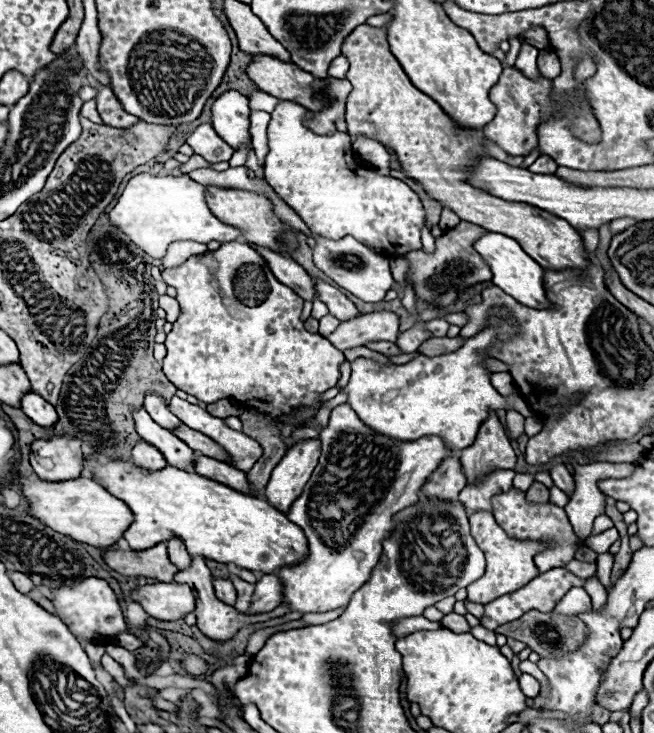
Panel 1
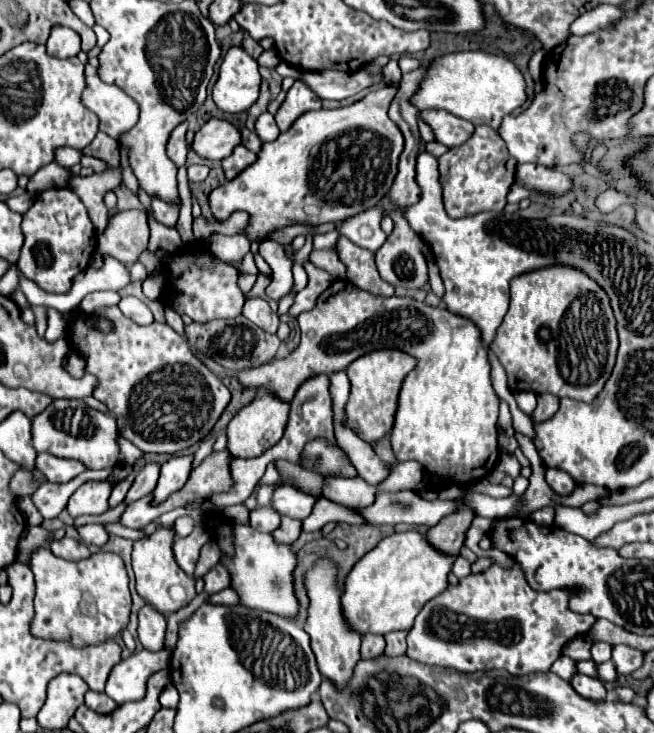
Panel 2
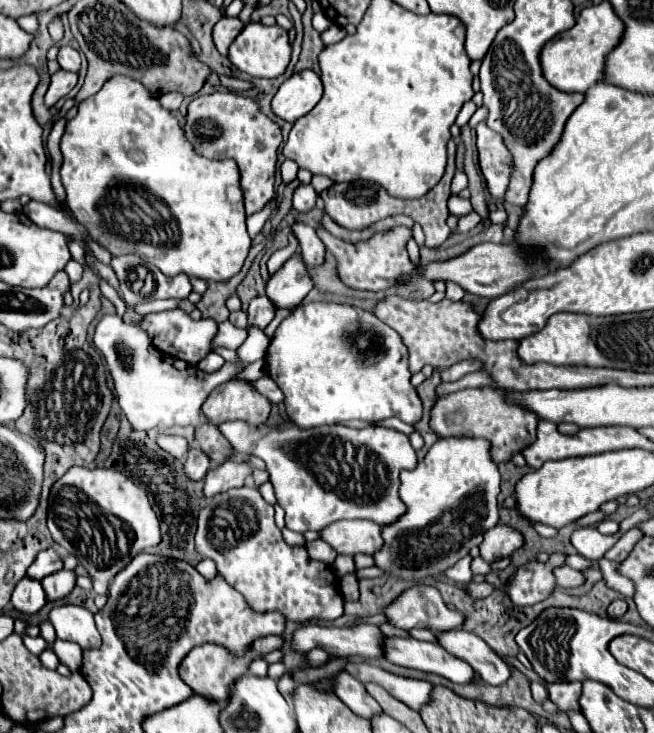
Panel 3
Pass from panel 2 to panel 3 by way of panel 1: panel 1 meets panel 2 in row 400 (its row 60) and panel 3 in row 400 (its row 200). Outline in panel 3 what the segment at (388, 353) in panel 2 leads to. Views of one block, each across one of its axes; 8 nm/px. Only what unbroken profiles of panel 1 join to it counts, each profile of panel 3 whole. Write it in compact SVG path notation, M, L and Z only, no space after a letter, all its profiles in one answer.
M466 388L448 396L440 396L432 408L430 426L432 430L442 436L472 436L472 438L486 438L492 442L492 458L494 462L508 462L512 454L520 452L522 448L530 446L536 440L536 418L534 412L528 408L520 408L520 404L512 404L506 400L500 388Z

